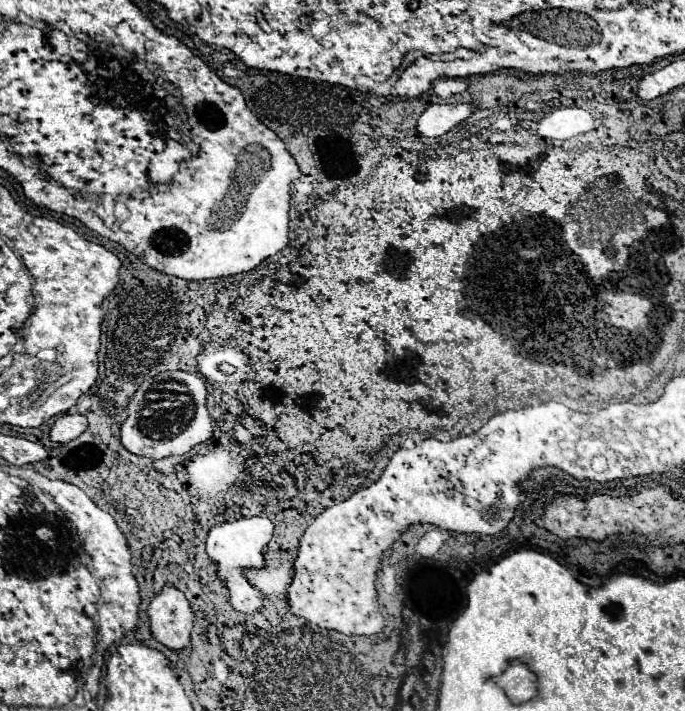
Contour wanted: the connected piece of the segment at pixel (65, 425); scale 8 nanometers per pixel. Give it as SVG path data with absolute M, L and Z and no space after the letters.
M70 413L60 415L56 419L56 423L52 425L52 429L50 429L50 441L68 443L68 441L76 439L86 429L86 425L88 425L88 421L80 413L76 413L76 415L70 415Z

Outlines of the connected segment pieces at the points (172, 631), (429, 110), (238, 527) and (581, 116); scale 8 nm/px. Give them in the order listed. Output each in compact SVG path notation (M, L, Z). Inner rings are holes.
M166 585L148 607L152 637L172 651L182 651L190 645L194 613L184 593Z
M442 103L428 105L424 113L418 117L416 129L422 137L436 139L448 133L452 127L460 125L470 115L472 115L470 105L442 105Z
M242 517L232 523L222 523L210 529L206 537L206 553L216 563L216 575L228 589L228 603L238 613L256 613L264 609L264 595L252 587L244 571L246 569L262 569L264 559L260 551L260 517Z
M560 107L542 117L538 123L538 135L544 139L570 139L594 129L594 119L580 107Z

